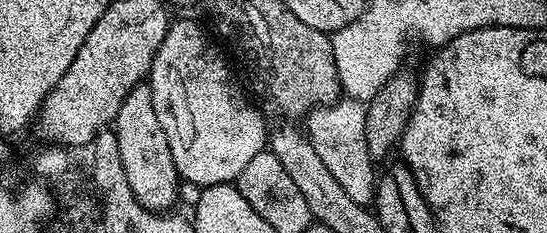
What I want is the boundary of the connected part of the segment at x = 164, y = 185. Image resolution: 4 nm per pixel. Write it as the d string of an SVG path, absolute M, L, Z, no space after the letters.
M147 83L136 85L127 99L123 99L123 107L119 107L119 115L111 128L119 139L119 159L123 159L123 171L127 171L127 183L131 183L135 199L154 211L172 210L177 201L179 174L175 159L171 159L171 147L167 147L167 135L159 123L159 115L155 115L151 87Z

